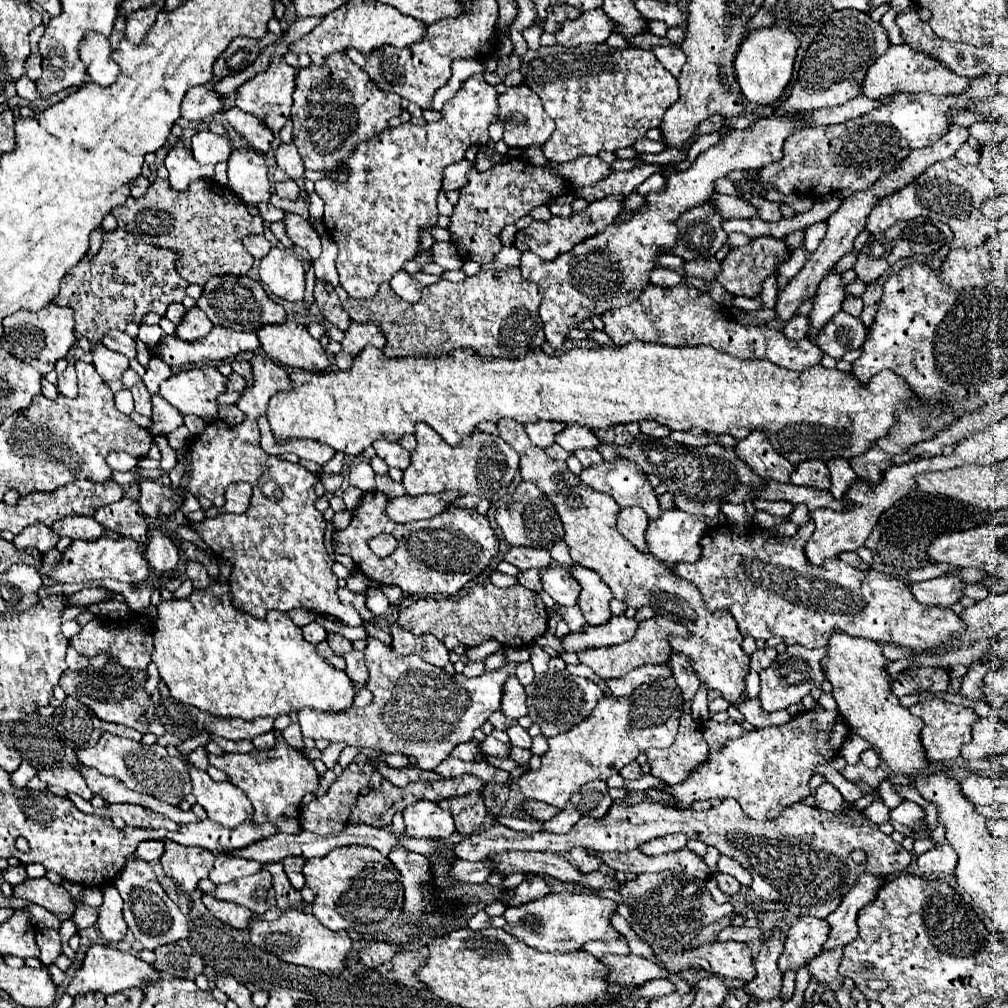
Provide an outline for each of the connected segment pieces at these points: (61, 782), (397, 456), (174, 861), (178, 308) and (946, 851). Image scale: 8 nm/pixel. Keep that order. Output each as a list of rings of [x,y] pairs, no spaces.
[[[59,767],[59,769],[41,771],[39,779],[45,781],[47,785],[59,785],[59,787],[71,791],[71,793],[77,793],[77,795],[81,795],[87,801],[93,797],[93,793],[87,787],[83,775],[77,769],[73,769],[73,767]]]
[[[381,439],[381,441],[375,441],[373,443],[377,455],[389,465],[389,467],[397,467],[401,471],[405,471],[411,463],[411,453],[407,449],[403,449],[397,441],[387,441],[387,439]]]
[[[165,841],[161,865],[165,875],[181,885],[183,891],[193,891],[201,879],[209,877],[213,859],[215,855],[209,855],[209,851],[201,851],[199,847],[183,847],[179,843]]]
[[[171,303],[169,309],[167,309],[167,313],[165,313],[165,317],[177,325],[177,323],[183,319],[185,311],[187,311],[187,309],[183,307],[183,303]]]
[[[935,845],[927,853],[917,857],[917,865],[923,875],[951,875],[957,865],[957,853],[947,845]]]

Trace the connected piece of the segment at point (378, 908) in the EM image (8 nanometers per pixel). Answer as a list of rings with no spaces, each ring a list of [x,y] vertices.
[[[345,845],[329,851],[321,859],[307,859],[303,877],[315,893],[313,915],[333,931],[357,931],[373,939],[399,943],[405,949],[405,937],[411,937],[409,923],[403,923],[403,885],[395,865],[363,845]]]

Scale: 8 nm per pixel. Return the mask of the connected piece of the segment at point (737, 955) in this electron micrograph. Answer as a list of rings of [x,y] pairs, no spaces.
[[[737,941],[707,943],[691,951],[685,951],[681,955],[659,953],[657,959],[661,959],[675,973],[693,969],[693,967],[701,967],[721,979],[745,981],[757,975],[753,967],[753,951],[749,949],[747,943],[737,943]]]

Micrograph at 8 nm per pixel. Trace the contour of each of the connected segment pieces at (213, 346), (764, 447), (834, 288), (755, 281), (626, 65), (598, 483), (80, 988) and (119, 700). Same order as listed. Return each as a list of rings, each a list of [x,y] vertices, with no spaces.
[[[213,327],[211,333],[203,339],[197,339],[197,341],[183,341],[179,339],[177,335],[165,335],[161,339],[161,343],[157,343],[155,347],[149,347],[149,355],[151,357],[157,357],[161,361],[165,361],[171,369],[181,369],[181,365],[195,365],[195,363],[211,363],[211,361],[221,361],[221,359],[227,359],[227,357],[233,357],[237,353],[243,353],[243,351],[255,351],[259,349],[259,339],[255,333],[237,333],[233,329],[225,329],[225,327]]]
[[[751,431],[743,441],[737,443],[737,453],[739,453],[739,459],[745,459],[745,463],[759,477],[791,483],[789,477],[795,467],[771,447],[765,433]]]
[[[831,271],[829,275],[825,275],[825,279],[821,281],[817,293],[815,293],[815,303],[813,309],[809,313],[811,317],[811,331],[809,331],[809,339],[813,341],[815,335],[821,331],[821,327],[825,323],[829,323],[829,319],[841,311],[841,303],[845,299],[845,287],[841,285],[841,275],[837,275],[835,271]]]
[[[757,237],[751,239],[747,245],[731,249],[729,255],[721,263],[721,271],[717,273],[717,281],[733,295],[745,295],[745,297],[759,297],[763,289],[763,281],[777,273],[777,267],[789,259],[789,247],[785,239],[775,237]]]
[[[601,43],[601,45],[581,45],[581,47],[561,47],[561,45],[553,45],[553,47],[539,47],[537,51],[527,51],[523,55],[523,65],[521,65],[521,73],[523,73],[523,79],[527,83],[527,87],[531,87],[539,97],[541,97],[541,103],[547,111],[547,115],[555,121],[557,129],[555,133],[551,135],[551,139],[547,143],[541,145],[541,151],[545,155],[547,161],[555,161],[555,163],[565,163],[565,161],[573,161],[581,155],[597,155],[601,149],[605,151],[615,151],[619,147],[631,147],[637,139],[641,139],[649,129],[655,129],[661,125],[663,121],[663,113],[679,99],[679,87],[677,87],[677,79],[665,71],[665,67],[661,67],[661,63],[657,61],[657,57],[647,51],[647,49],[613,49],[609,47],[607,43]]]
[[[617,457],[617,459],[613,459],[613,461],[603,461],[603,463],[599,463],[599,465],[585,467],[579,477],[581,477],[581,481],[583,481],[585,485],[589,485],[591,489],[609,493],[609,495],[615,499],[615,503],[617,503],[619,507],[623,507],[623,509],[637,505],[637,507],[641,507],[641,509],[647,513],[649,519],[661,517],[661,511],[659,511],[659,503],[657,503],[657,495],[655,495],[655,491],[653,491],[653,485],[647,481],[645,473],[643,473],[633,461],[629,461],[629,459]]]
[[[91,945],[81,969],[77,969],[75,979],[69,983],[67,993],[73,997],[85,995],[85,993],[95,993],[95,991],[105,993],[105,995],[113,995],[113,993],[119,993],[119,991],[129,989],[129,987],[143,987],[147,983],[155,983],[159,979],[161,979],[159,971],[149,963],[145,963],[145,961],[141,961],[129,953],[121,953],[109,945]]]
[[[109,663],[105,669],[93,669],[93,667],[87,667],[83,671],[67,669],[59,679],[61,689],[67,695],[75,697],[77,701],[85,703],[87,707],[91,707],[99,719],[121,723],[141,733],[155,733],[159,737],[165,733],[165,727],[161,725],[155,713],[151,693],[147,693],[145,683],[147,683],[147,671],[123,669],[119,663]]]

